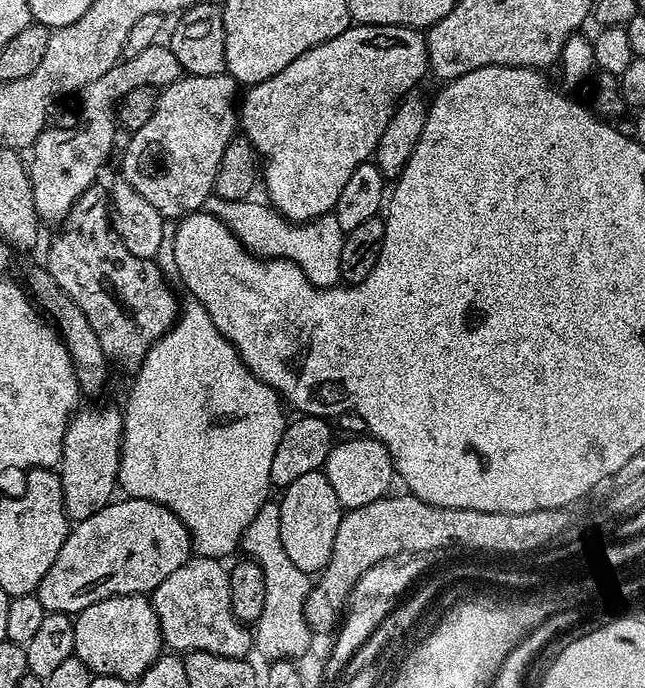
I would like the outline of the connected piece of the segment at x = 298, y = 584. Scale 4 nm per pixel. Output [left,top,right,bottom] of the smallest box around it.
[243,500,314,662]

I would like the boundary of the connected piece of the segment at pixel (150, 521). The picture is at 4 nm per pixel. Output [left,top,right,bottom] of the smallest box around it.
[34,499,193,614]

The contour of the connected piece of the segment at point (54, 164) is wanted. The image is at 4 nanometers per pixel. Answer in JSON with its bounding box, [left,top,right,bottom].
[27,42,181,225]

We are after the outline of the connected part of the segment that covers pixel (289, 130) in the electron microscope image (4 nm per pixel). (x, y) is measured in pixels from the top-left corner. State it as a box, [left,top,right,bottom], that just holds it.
[238,23,429,222]

